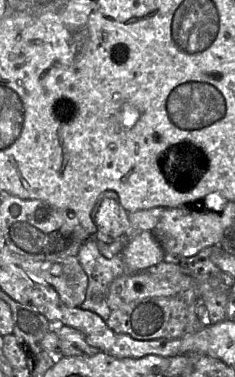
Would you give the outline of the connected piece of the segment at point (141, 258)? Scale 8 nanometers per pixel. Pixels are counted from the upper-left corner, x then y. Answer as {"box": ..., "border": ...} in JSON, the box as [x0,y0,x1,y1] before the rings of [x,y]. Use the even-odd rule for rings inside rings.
{"box":[122,231,165,273],"border":[[[142,231],[125,239],[122,258],[131,273],[163,261],[165,252],[152,231]]]}

